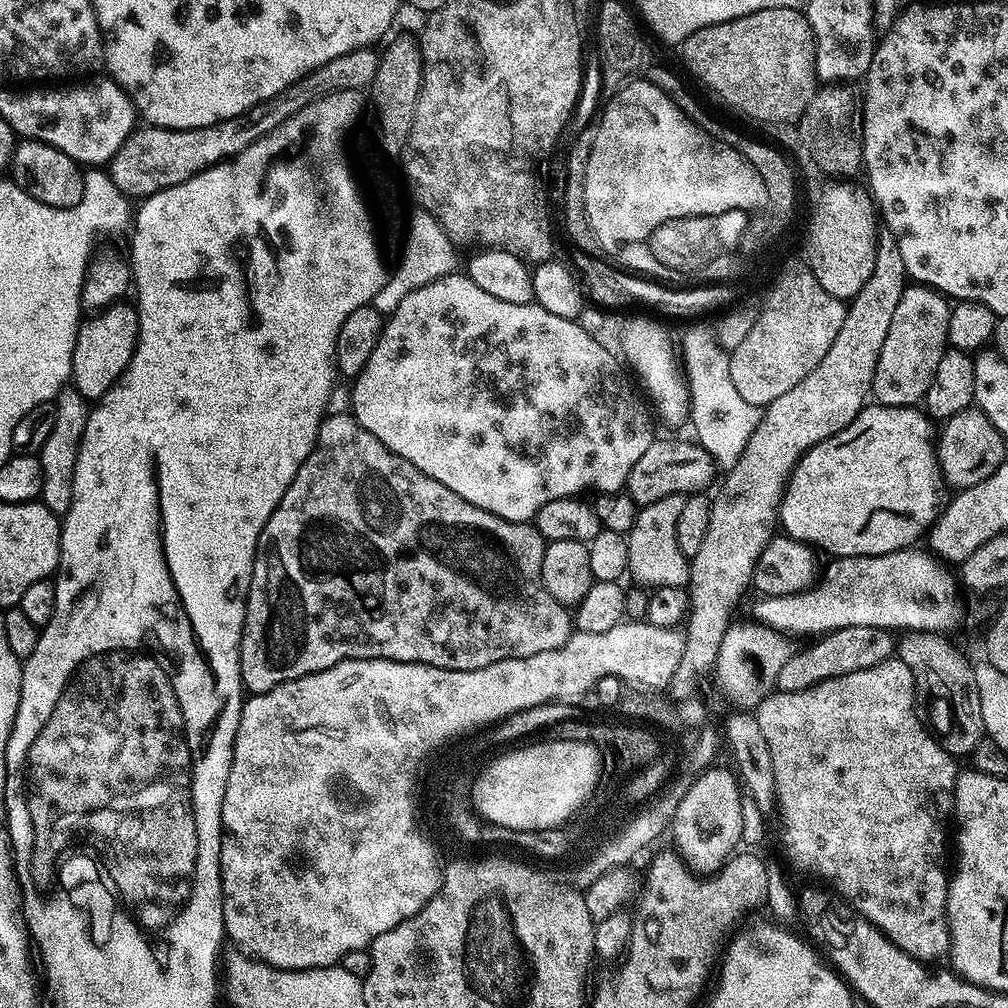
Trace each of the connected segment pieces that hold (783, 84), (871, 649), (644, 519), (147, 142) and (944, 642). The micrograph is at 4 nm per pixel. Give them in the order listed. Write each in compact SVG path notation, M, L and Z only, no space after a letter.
M767 8L758 10L754 14L746 14L742 18L734 18L730 22L718 22L714 26L706 26L690 38L686 38L682 45L684 51L684 64L709 88L712 92L717 92L726 103L732 108L737 108L740 112L745 112L752 120L761 120L764 124L788 124L799 121L800 115L806 110L810 98L814 98L818 87L818 77L816 75L816 39L812 33L812 27L807 15L800 8Z
M850 626L821 635L817 644L801 647L784 663L776 679L776 688L781 692L797 692L842 674L854 674L854 670L870 670L870 666L878 666L893 655L892 636L891 631L866 626Z
M667 496L653 504L643 505L637 511L633 526L626 533L629 548L627 575L636 579L637 585L651 590L662 586L685 587L688 582L689 557L678 550L678 513L682 511L684 496Z
M359 48L350 54L338 54L338 58L330 58L322 66L318 66L310 74L298 78L286 90L274 94L274 98L256 104L250 110L238 114L234 118L226 118L214 126L201 128L153 128L137 127L126 138L126 142L112 155L106 171L112 177L114 186L129 198L147 198L166 190L170 186L178 186L194 174L205 172L212 164L221 164L224 160L242 154L246 146L258 142L270 130L282 126L286 118L294 118L306 106L316 100L330 95L332 92L355 92L369 87L378 70L380 57L372 48Z
M908 630L901 636L904 637L898 640L898 659L906 662L906 666L910 666L910 674L914 674L916 703L926 713L931 731L954 758L971 757L978 742L986 736L982 722L982 702L978 702L978 682L974 682L973 661L968 661L948 641L947 635Z

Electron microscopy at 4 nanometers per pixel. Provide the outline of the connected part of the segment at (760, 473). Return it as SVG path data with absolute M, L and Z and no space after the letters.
M891 234L881 235L876 241L874 270L870 278L866 278L866 286L862 286L862 290L858 290L858 294L852 297L847 305L848 313L842 322L842 330L838 330L834 346L826 350L826 358L822 358L822 362L818 362L818 366L814 366L814 370L810 370L810 374L806 374L806 378L802 378L798 386L786 390L782 398L774 398L774 402L770 402L763 409L758 426L741 447L738 462L733 468L727 469L725 476L728 477L725 478L720 493L712 500L710 526L706 529L706 538L702 538L702 544L714 544L712 540L716 540L716 544L720 544L718 560L732 558L732 564L738 564L734 560L740 560L742 564L740 574L732 570L718 576L746 576L746 582L751 585L762 550L766 550L773 536L777 535L780 501L784 499L784 489L788 486L788 479L791 478L796 463L814 446L818 446L818 442L850 426L850 422L854 422L856 415L866 407L866 401L872 391L874 370L878 366L878 354L882 354L882 342L886 342L886 333L890 331L894 309L898 307L908 279L908 271L902 262L896 239Z

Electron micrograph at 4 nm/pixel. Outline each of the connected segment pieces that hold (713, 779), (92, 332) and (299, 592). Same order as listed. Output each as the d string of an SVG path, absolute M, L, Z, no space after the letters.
M709 766L703 769L691 781L693 784L685 790L684 797L680 801L678 799L675 801L674 811L670 817L670 836L672 832L672 840L676 843L673 844L675 851L679 852L680 859L683 860L689 871L704 878L719 872L732 859L743 837L742 812L746 809L746 800L744 802L740 797L740 792L742 794L741 781L735 771L730 772L726 768L716 767Z
M117 302L109 308L97 311L83 321L76 332L72 355L71 387L76 388L84 399L95 402L116 384L116 379L126 370L130 358L136 352L136 339L140 325L140 313L128 302Z
M351 414L346 416L325 415L316 435L316 447L312 449L312 453L308 455L306 462L302 462L298 474L294 474L286 494L282 494L282 502L278 502L274 514L270 514L270 518L258 538L256 557L252 567L252 581L248 591L244 633L240 639L240 677L245 689L252 694L269 692L274 690L274 686L282 686L294 678L302 678L315 672L321 672L343 660L401 660L407 664L425 664L426 666L445 668L446 670L482 670L482 666L494 666L494 662L530 658L534 654L546 654L546 650L558 650L558 646L562 646L572 637L574 620L565 605L558 603L554 598L550 598L550 590L546 590L546 586L542 582L542 558L544 557L545 543L542 534L538 534L538 530L531 523L519 524L518 522L510 522L506 518L498 518L498 514L490 514L486 510L466 502L466 498L458 498L458 494L454 494L454 490L450 490L450 486L442 486L442 482L422 474L422 470L418 470L418 466L406 462L406 458L394 454L386 445L378 442L378 438L374 438L374 434L370 434L370 430L366 430L361 426L356 421L355 416Z

